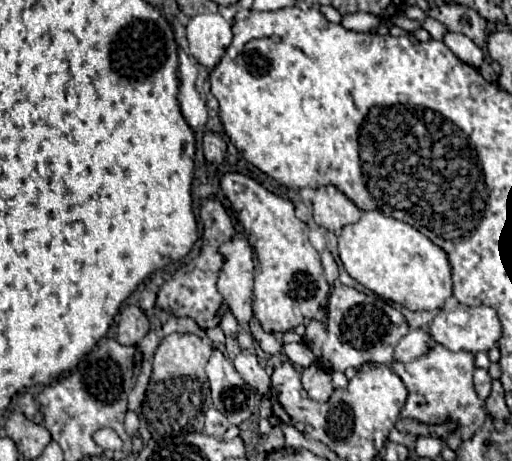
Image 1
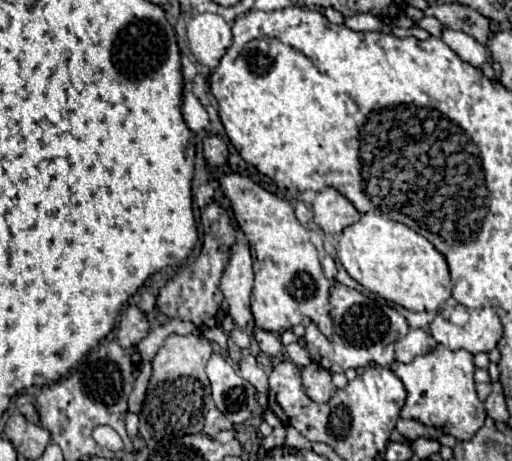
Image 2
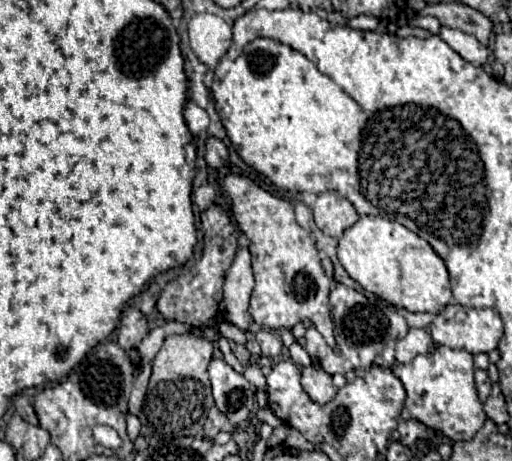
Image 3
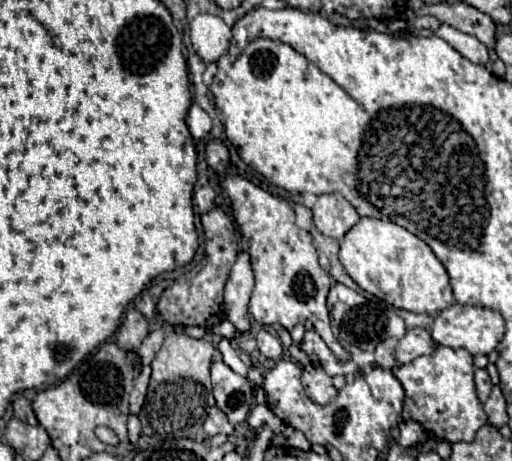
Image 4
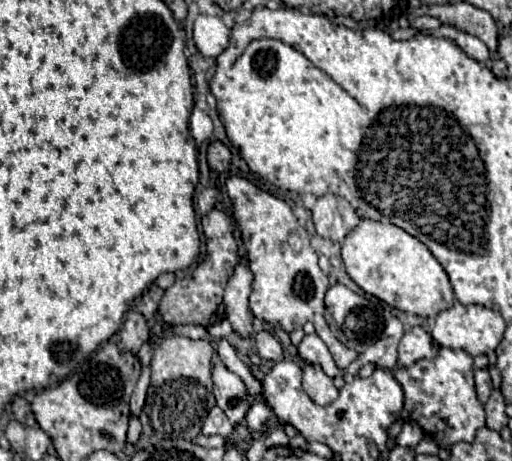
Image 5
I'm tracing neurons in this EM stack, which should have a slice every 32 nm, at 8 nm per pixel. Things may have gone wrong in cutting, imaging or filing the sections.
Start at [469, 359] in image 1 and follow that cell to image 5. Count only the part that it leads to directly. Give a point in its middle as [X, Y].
[439, 393]

